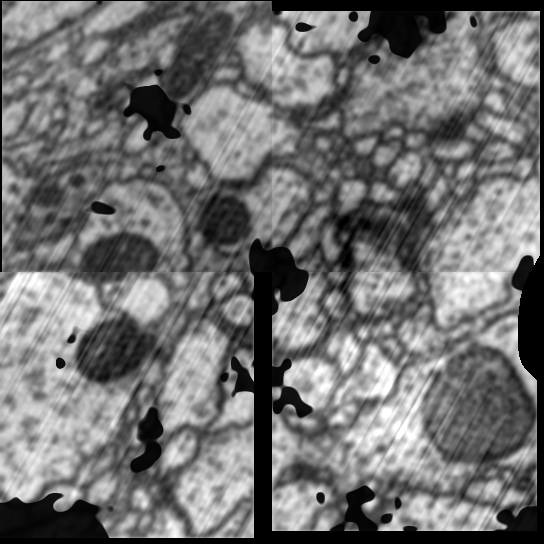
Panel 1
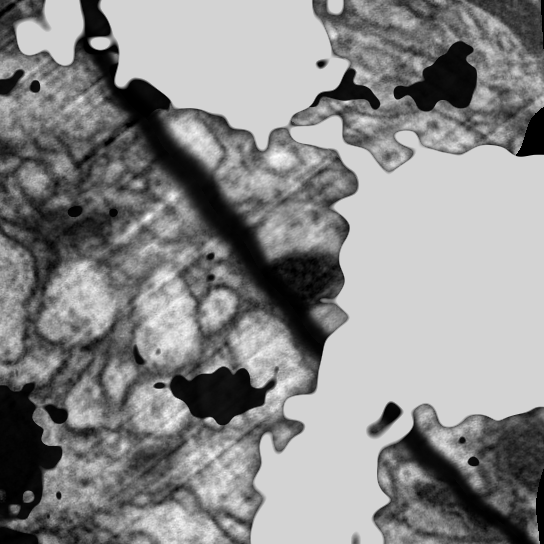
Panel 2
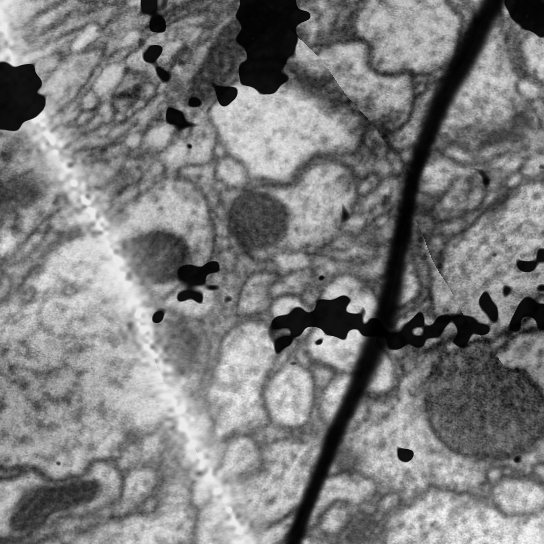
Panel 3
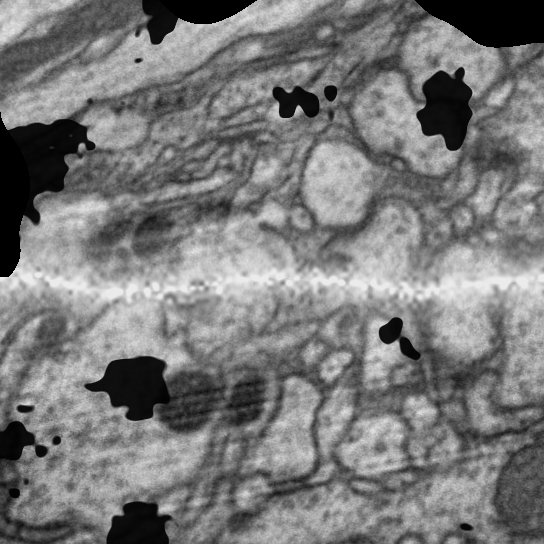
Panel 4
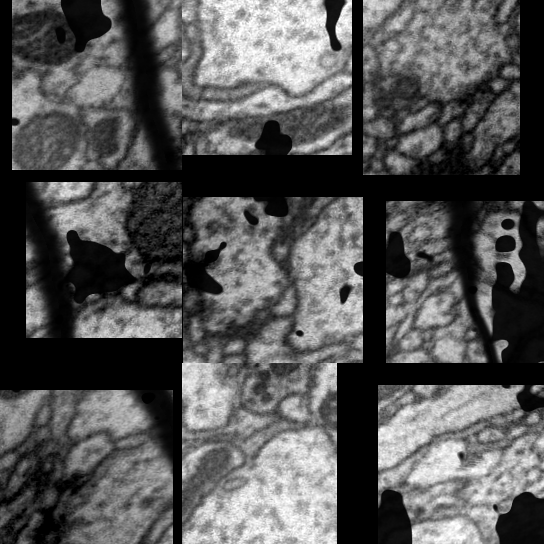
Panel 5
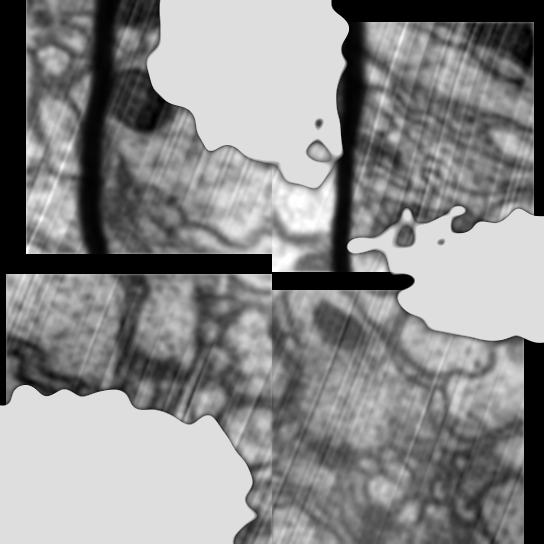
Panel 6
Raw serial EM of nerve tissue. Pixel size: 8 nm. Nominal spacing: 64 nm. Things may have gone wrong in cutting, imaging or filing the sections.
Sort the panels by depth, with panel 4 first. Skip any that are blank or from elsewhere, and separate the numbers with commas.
4, 5, 6, 1, 2, 3

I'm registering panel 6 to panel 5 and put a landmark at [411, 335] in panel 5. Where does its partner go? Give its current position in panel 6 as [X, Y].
[365, 207]

